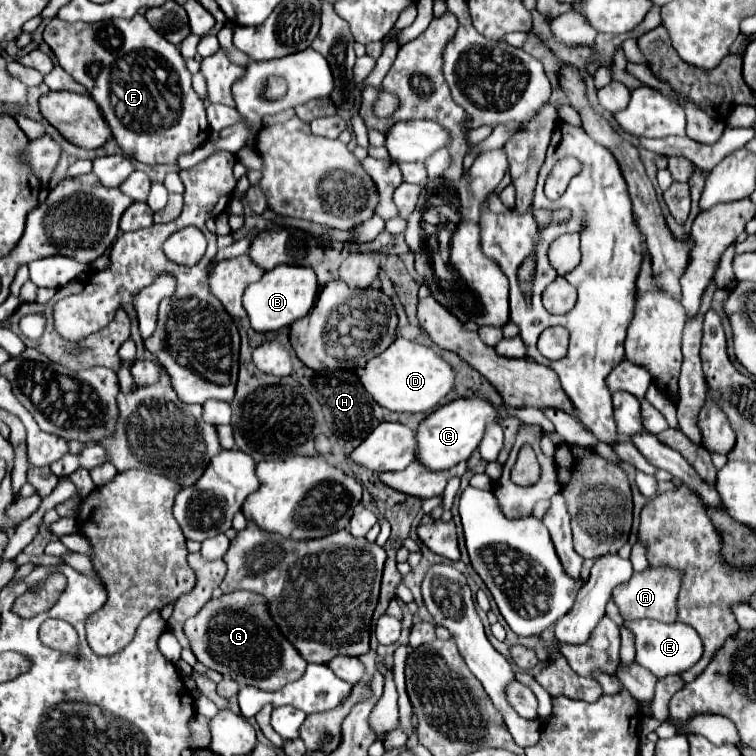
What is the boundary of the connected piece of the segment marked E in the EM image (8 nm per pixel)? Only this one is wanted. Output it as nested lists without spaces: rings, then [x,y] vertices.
[[[629,621],[625,627],[633,633],[635,639],[635,661],[649,669],[655,677],[667,677],[675,673],[683,673],[693,667],[703,655],[703,643],[699,633],[685,623],[659,623],[659,621]]]

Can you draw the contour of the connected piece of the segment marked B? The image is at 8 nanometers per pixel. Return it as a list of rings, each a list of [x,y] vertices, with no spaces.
[[[277,265],[267,271],[257,283],[251,283],[243,295],[243,307],[249,315],[251,327],[255,331],[267,333],[277,331],[281,327],[291,325],[293,321],[305,317],[317,299],[319,287],[317,277],[311,267],[295,267],[295,265]]]

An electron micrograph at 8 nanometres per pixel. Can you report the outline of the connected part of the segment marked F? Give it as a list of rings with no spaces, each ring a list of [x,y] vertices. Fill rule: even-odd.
[[[137,13],[127,21],[113,19],[99,23],[67,23],[55,17],[47,23],[43,39],[59,65],[77,83],[87,87],[123,153],[151,167],[175,165],[179,153],[191,153],[209,139],[205,103],[191,87],[191,73],[185,67],[183,55],[147,23],[145,15]],[[157,113],[159,121],[155,123]]]

